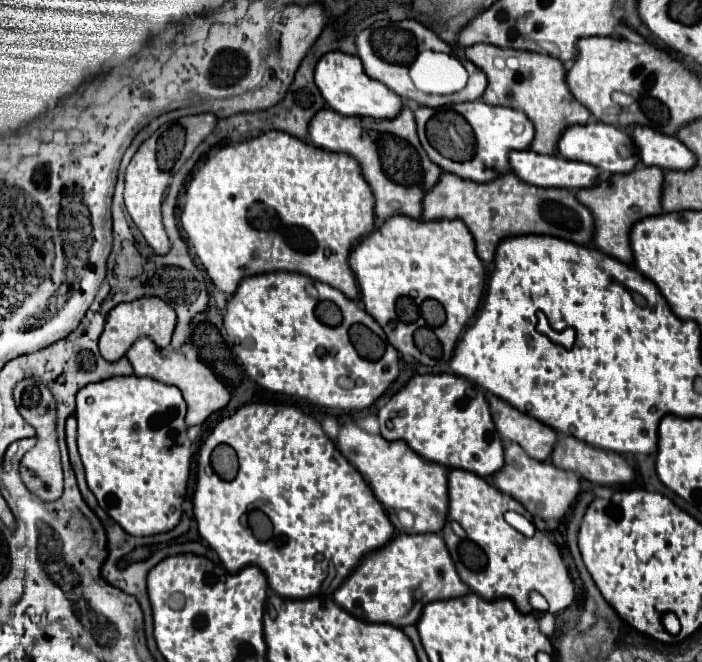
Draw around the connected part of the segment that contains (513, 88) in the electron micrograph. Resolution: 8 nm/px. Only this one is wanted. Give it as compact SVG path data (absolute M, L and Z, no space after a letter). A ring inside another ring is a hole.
M472 45L466 49L466 59L472 61L478 69L482 69L488 77L488 87L482 95L482 101L488 105L502 105L510 109L524 111L528 119L536 127L536 137L530 145L532 151L550 155L556 151L556 143L560 135L572 125L584 125L590 121L590 111L578 103L566 83L566 65L550 55L540 55L532 51L516 51L502 49L496 45ZM508 57L518 59L518 69L510 69L506 65Z

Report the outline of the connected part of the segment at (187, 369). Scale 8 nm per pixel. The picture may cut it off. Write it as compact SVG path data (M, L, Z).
M140 337L132 349L126 353L128 361L134 367L134 375L138 377L150 377L156 381L162 381L166 385L174 385L182 391L184 401L188 403L188 415L186 415L186 425L200 425L204 423L214 411L220 411L222 407L228 405L230 401L230 393L226 391L226 387L216 379L216 375L200 361L188 361L184 355L170 351L168 353L160 347L156 347L148 337Z

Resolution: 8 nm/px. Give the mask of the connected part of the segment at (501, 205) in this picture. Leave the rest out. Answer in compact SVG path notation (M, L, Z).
M442 173L440 181L424 197L422 219L460 219L466 223L476 241L478 257L494 261L496 247L510 235L552 235L578 245L590 245L594 237L594 217L576 195L568 189L542 189L520 181L514 173L500 175L490 183L474 183L452 173Z

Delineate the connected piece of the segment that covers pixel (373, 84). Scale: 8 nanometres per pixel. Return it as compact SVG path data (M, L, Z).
M340 51L326 53L316 65L316 85L322 97L326 99L328 107L340 115L394 119L400 113L400 107L404 107L404 101L394 91L364 73L362 61L356 55L346 55Z

